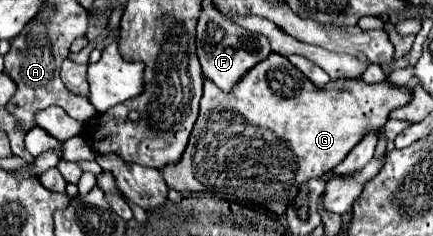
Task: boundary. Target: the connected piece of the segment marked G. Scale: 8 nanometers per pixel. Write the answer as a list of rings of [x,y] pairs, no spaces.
[[[271,54],[265,62],[259,62],[249,74],[245,74],[245,78],[233,88],[233,94],[221,94],[213,82],[205,80],[201,110],[191,140],[181,160],[177,164],[167,164],[161,174],[169,188],[189,192],[213,190],[213,194],[233,198],[233,202],[241,202],[241,206],[281,216],[297,196],[301,182],[319,178],[337,166],[357,142],[367,134],[377,132],[387,122],[389,112],[405,106],[409,98],[411,88],[397,88],[387,80],[375,84],[365,84],[363,80],[331,80],[327,86],[317,88],[285,56]]]

